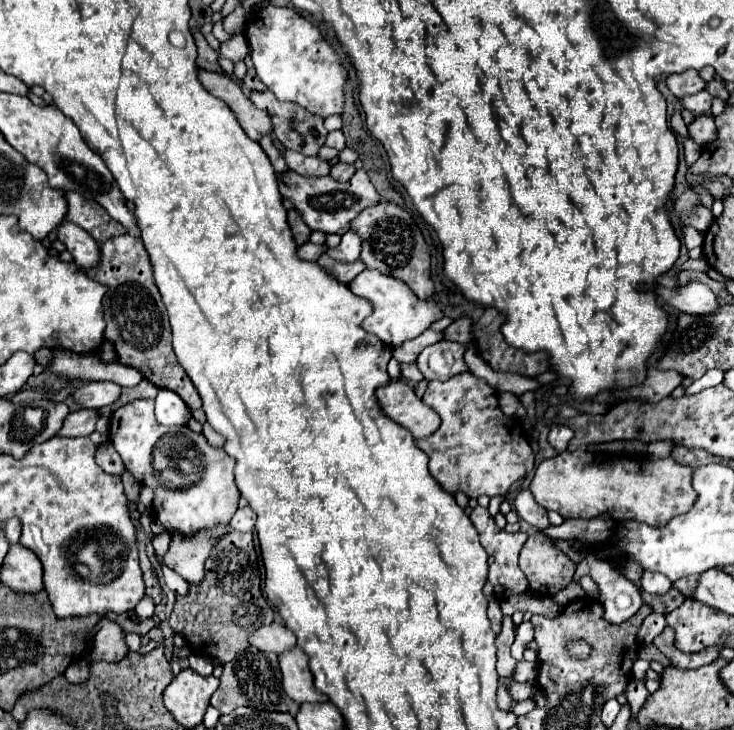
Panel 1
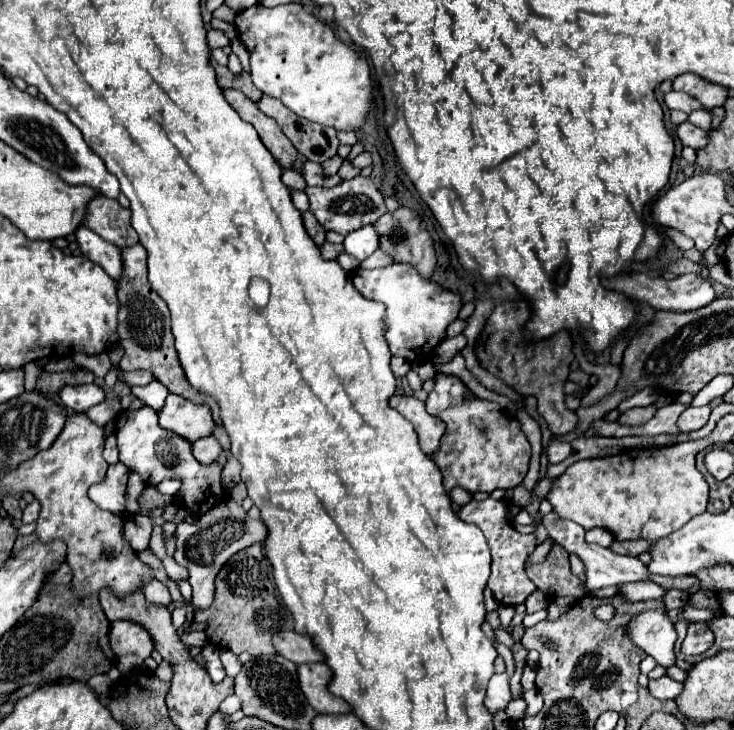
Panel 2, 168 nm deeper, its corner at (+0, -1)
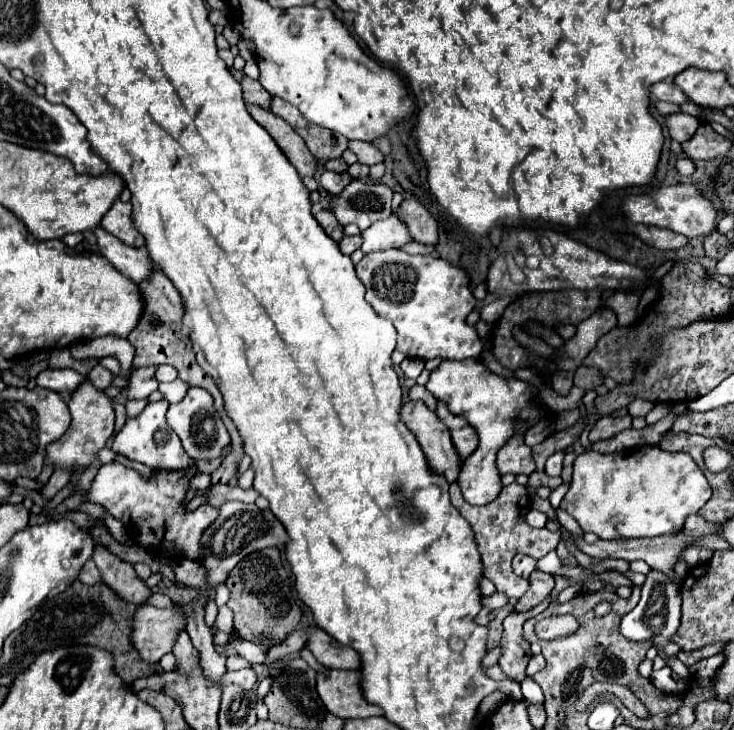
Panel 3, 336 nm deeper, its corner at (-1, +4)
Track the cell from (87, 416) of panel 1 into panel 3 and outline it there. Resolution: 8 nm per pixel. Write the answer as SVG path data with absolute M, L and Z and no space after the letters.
M141 367L141 369L133 369L125 395L129 399L145 399L153 391L157 391L157 387L159 381L155 379L155 367Z

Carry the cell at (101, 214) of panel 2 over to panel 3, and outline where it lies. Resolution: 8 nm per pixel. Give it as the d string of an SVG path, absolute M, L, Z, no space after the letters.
M115 201L113 207L107 211L107 215L101 221L101 227L115 237L119 237L123 243L131 247L143 247L145 239L133 225L133 215L131 215L131 203Z

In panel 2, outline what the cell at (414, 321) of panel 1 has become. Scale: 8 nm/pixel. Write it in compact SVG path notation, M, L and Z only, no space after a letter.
M410 264L356 270L352 274L352 282L364 298L386 304L386 342L394 356L402 356L410 363L431 359L434 346L438 346L446 336L446 326L458 318L462 308L460 296L440 288L430 280L424 280Z

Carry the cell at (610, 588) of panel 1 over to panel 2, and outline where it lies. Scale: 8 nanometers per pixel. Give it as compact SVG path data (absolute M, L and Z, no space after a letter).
M628 582L618 586L618 594L626 602L642 602L642 600L654 600L664 596L664 588L660 588L654 582Z

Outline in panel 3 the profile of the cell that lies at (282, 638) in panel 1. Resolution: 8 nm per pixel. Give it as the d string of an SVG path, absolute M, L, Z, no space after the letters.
M309 627L309 643L307 649L317 657L319 663L323 663L327 669L351 669L359 671L361 657L355 649L341 645L331 635L327 635L323 629Z

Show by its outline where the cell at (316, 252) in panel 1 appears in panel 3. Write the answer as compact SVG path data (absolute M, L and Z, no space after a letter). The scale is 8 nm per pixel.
M355 235L355 237L343 237L343 239L339 241L339 247L341 247L341 251L343 251L345 255L351 255L355 249L361 247L361 243L363 243L363 237L361 237L361 235Z

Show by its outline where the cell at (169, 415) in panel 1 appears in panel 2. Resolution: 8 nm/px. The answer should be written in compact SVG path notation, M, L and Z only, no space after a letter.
M168 394L164 408L158 412L158 418L162 428L176 432L178 436L184 436L190 442L212 434L214 428L210 408L196 406L176 394Z

